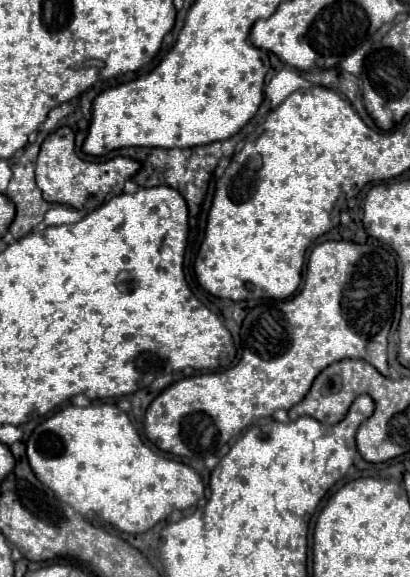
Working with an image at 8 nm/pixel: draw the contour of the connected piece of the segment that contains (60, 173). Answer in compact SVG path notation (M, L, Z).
M58 127L44 139L36 159L36 183L48 203L92 211L106 199L120 195L124 191L124 183L138 173L140 163L128 157L114 157L104 163L82 161L75 153L74 142L75 134L70 127Z

